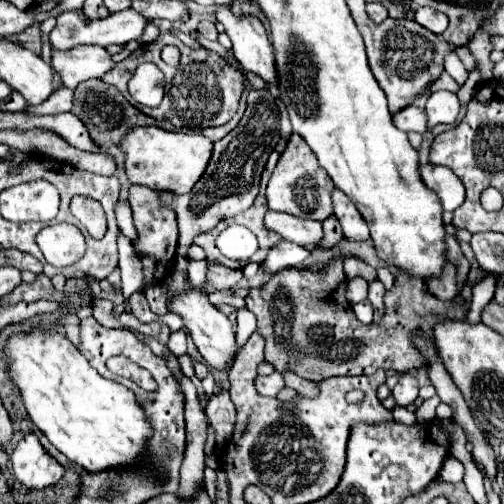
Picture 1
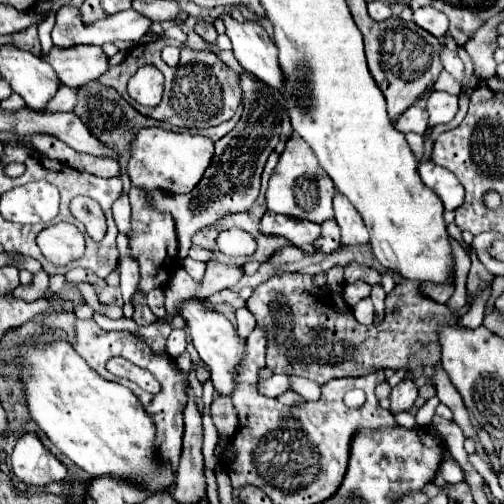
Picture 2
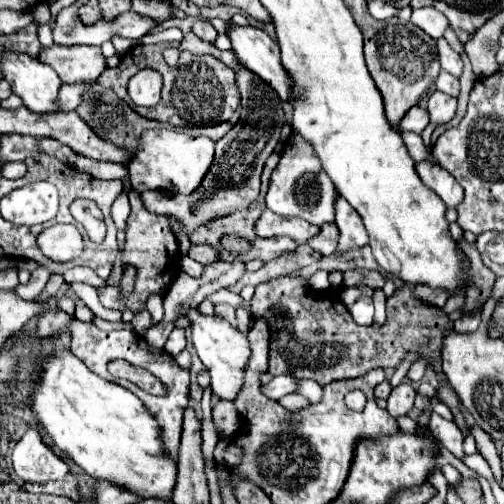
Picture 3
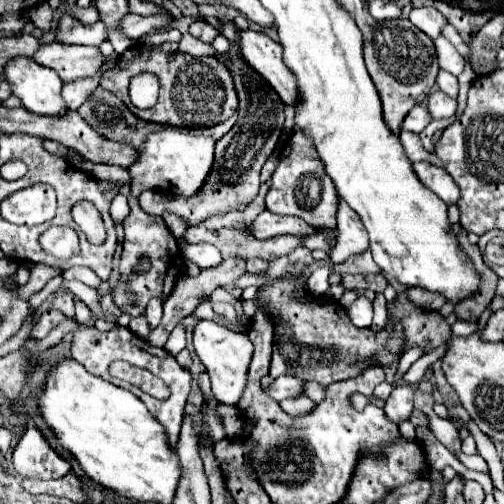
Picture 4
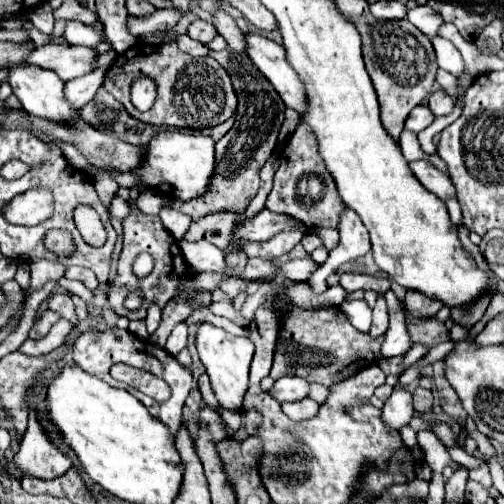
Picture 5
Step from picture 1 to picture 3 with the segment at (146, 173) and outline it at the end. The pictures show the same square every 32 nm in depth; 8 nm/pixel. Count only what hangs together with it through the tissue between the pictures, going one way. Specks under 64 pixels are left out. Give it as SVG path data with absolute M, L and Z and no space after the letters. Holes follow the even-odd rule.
M148 130L144 132L140 140L140 148L134 152L132 162L128 164L128 174L130 174L130 186L134 192L144 192L144 190L162 190L170 194L192 194L202 178L206 176L210 164L214 158L214 140L206 136L190 136L184 132L176 130Z

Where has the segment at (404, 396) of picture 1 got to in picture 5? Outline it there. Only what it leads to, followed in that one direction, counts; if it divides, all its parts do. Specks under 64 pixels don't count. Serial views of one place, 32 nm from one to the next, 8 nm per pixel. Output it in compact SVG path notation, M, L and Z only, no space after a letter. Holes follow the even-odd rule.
M396 386L392 396L384 402L384 408L382 408L382 422L384 422L384 426L388 430L400 432L404 426L410 424L412 414L414 414L412 394L406 388Z

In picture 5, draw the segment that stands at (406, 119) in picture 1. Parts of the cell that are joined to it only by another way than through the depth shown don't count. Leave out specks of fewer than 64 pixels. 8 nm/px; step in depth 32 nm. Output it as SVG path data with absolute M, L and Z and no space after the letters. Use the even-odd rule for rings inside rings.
M418 104L418 106L410 112L410 116L408 116L408 120L406 120L406 130L412 130L412 132L418 134L420 130L428 128L432 122L434 122L432 110L430 110L426 104Z

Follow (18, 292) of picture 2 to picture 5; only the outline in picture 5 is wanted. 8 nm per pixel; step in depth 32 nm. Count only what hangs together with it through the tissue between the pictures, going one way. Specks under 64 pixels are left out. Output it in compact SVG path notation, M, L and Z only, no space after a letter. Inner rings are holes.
M47 260L33 262L30 268L34 270L32 272L32 284L30 284L30 288L40 288L40 286L44 286L50 280L61 278L64 276L66 270L62 264Z

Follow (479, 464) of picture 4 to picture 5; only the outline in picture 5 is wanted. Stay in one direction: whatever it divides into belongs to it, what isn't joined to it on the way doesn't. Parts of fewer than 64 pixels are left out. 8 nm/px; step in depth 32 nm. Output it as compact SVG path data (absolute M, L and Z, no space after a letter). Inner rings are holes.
M454 446L454 448L448 448L448 454L450 454L450 458L454 460L454 462L458 462L458 464L464 464L464 466L478 466L478 464L482 464L480 460L476 460L476 458L472 458L470 454L466 454L462 448L458 448L458 446Z

